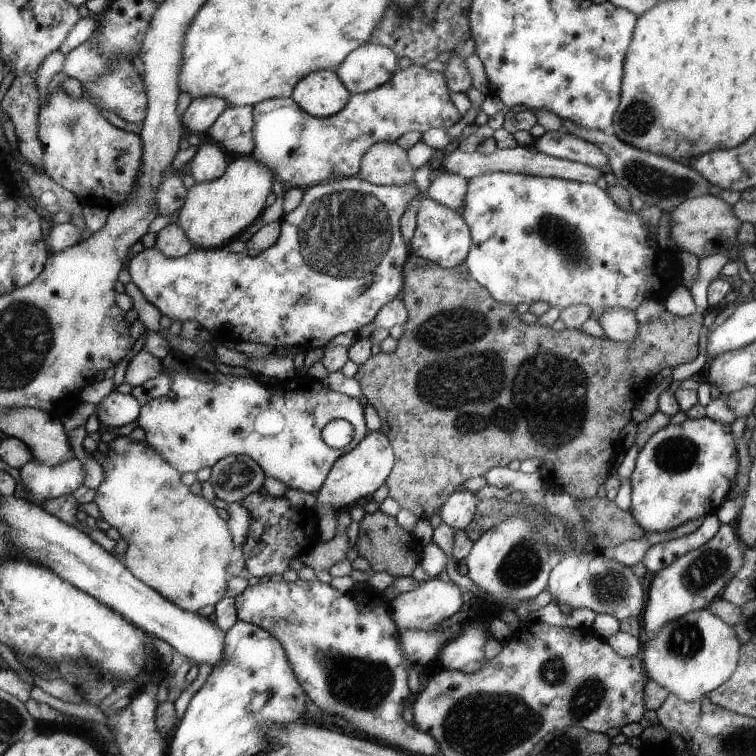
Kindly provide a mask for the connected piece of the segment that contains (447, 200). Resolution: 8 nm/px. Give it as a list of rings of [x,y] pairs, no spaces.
[[[444,170],[432,180],[429,186],[429,197],[444,206],[461,211],[467,191],[467,179]]]

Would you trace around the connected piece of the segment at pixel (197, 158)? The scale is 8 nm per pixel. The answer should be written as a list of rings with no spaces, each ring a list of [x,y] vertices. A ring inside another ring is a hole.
[[[204,138],[191,158],[187,170],[196,183],[210,182],[221,177],[228,166],[229,155],[211,139]]]

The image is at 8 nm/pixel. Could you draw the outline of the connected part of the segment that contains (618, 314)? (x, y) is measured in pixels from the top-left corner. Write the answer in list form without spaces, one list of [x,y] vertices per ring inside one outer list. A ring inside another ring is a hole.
[[[609,309],[598,317],[608,339],[631,343],[638,334],[639,322],[628,309]]]

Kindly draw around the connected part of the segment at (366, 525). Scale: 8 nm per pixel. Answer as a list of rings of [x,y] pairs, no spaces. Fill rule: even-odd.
[[[380,509],[370,514],[366,513],[358,523],[360,532],[353,545],[358,549],[359,556],[368,560],[372,570],[375,572],[388,572],[394,577],[405,577],[412,574],[414,567],[422,560],[422,544],[412,536],[413,532],[406,532],[398,525],[396,517],[391,517]]]

